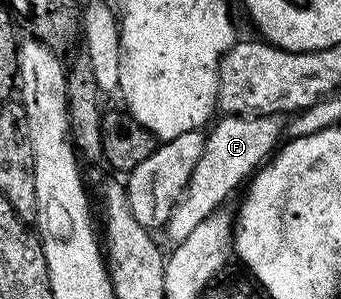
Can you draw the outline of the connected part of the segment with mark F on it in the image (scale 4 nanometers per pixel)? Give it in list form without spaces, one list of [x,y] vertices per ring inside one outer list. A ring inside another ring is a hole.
[[[224,115],[221,118],[220,122],[217,120],[207,130],[202,159],[198,159],[198,167],[194,167],[194,175],[190,175],[190,183],[185,187],[180,202],[168,215],[166,234],[168,233],[169,242],[186,239],[186,235],[190,235],[190,231],[194,231],[202,219],[217,212],[223,206],[220,204],[236,188],[239,190],[281,144],[282,121],[279,116]]]

